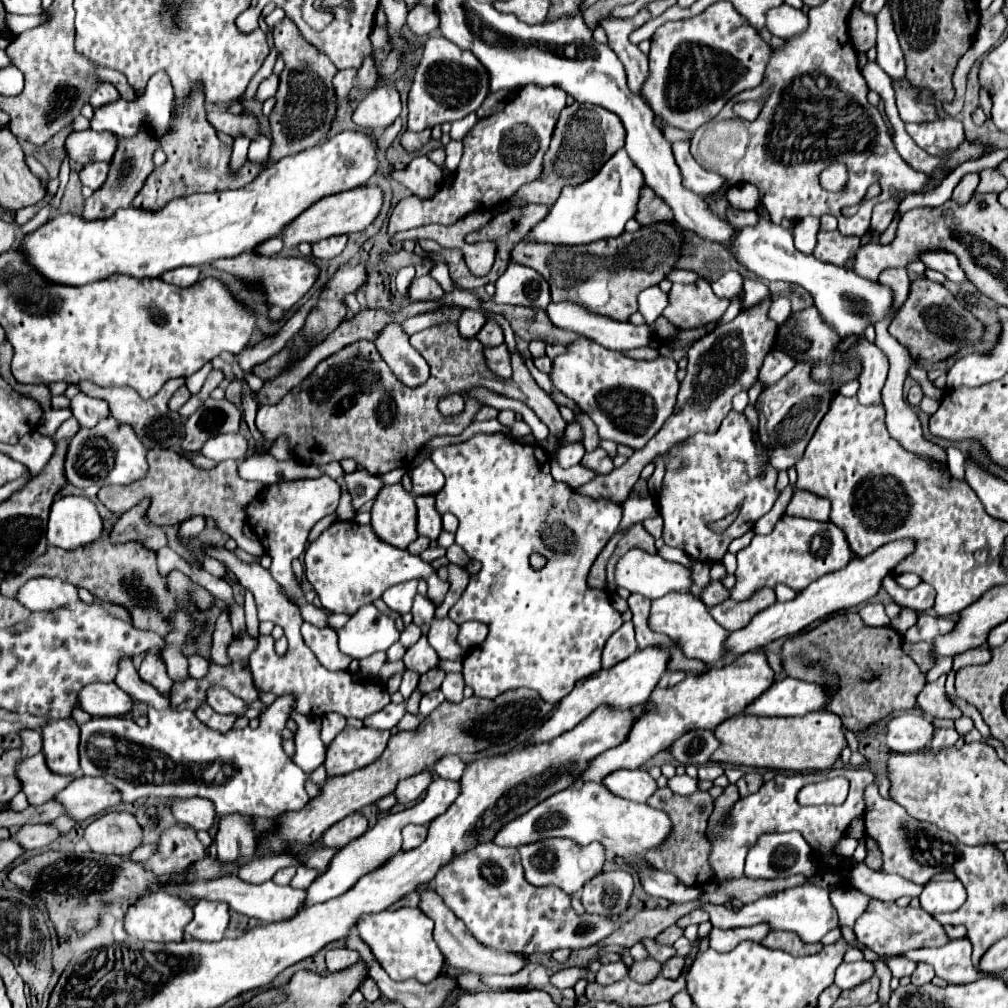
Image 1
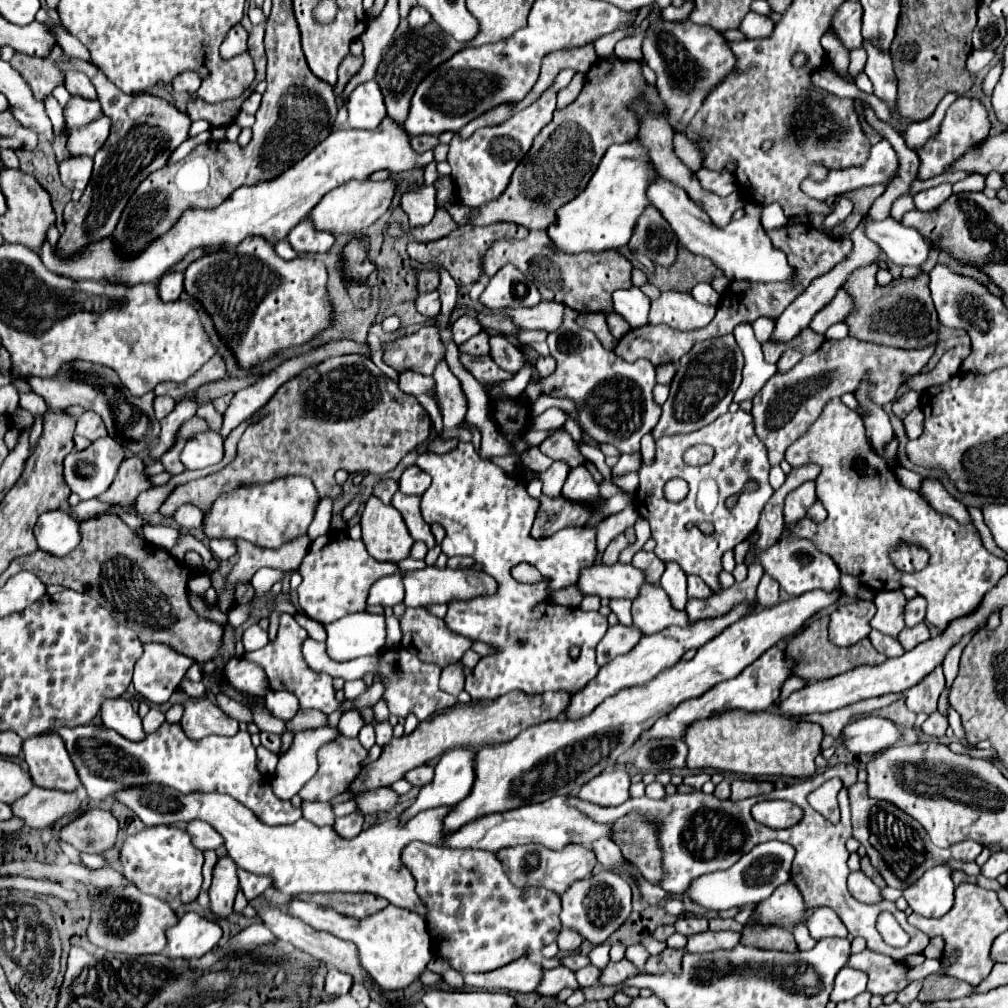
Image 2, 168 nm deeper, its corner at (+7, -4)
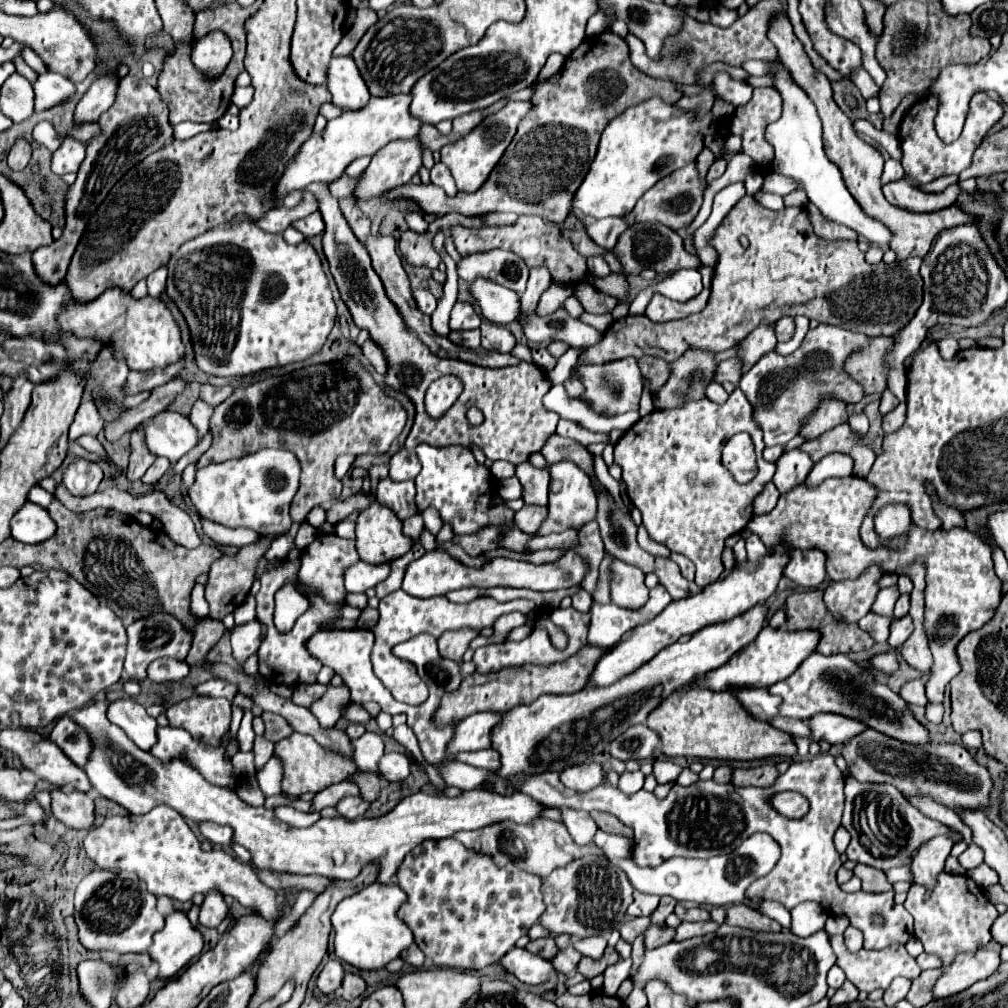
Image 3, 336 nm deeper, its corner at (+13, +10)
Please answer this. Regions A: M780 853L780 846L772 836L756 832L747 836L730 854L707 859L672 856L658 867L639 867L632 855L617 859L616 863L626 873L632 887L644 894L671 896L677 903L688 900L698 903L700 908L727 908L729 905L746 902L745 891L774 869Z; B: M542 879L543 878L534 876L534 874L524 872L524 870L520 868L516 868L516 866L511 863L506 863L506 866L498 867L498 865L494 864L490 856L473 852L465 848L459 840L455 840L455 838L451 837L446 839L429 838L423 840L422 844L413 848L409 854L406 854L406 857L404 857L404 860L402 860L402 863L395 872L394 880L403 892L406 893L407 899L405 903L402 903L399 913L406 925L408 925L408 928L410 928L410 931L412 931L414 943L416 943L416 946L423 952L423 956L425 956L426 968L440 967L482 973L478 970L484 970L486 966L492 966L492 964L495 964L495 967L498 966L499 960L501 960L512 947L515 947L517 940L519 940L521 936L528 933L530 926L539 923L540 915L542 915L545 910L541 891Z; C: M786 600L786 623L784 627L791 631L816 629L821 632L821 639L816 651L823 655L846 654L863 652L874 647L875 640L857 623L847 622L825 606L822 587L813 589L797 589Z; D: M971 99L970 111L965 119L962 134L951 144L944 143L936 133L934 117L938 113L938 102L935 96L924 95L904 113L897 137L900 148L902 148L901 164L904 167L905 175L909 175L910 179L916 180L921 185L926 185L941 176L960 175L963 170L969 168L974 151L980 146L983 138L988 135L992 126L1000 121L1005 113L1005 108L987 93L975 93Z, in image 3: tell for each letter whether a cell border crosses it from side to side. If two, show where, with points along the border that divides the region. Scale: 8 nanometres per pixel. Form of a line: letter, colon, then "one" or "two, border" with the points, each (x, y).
A: one
B: one
C: one
D: one

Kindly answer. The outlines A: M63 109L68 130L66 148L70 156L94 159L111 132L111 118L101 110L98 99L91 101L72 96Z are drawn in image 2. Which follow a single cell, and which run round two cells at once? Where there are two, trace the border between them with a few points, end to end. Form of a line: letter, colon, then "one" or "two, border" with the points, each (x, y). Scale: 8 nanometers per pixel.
A: two, border (104, 115), (97, 117), (86, 125), (77, 126), (68, 131)

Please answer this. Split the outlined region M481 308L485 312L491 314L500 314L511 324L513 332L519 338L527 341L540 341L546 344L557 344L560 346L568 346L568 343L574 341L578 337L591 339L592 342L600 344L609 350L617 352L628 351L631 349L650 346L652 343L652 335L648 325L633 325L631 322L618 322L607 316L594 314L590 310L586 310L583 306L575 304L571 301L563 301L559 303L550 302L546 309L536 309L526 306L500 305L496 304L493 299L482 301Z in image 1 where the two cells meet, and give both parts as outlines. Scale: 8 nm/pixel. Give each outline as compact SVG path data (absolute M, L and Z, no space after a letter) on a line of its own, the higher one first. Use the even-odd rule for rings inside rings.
M493 299L486 302L482 301L480 305L485 312L505 316L515 335L527 342L540 341L546 344L560 344L560 346L567 347L568 343L580 337L580 334L570 333L552 325L545 309L500 305L496 304Z
M563 301L559 303L550 302L545 312L552 325L562 330L567 330L570 333L580 334L580 337L591 339L592 342L600 344L609 350L615 350L617 352L628 351L631 349L642 348L643 346L650 346L652 343L652 335L648 325L633 325L631 322L618 322L607 316L601 316L600 314L594 314L590 310L586 310L583 306L575 304L571 301Z

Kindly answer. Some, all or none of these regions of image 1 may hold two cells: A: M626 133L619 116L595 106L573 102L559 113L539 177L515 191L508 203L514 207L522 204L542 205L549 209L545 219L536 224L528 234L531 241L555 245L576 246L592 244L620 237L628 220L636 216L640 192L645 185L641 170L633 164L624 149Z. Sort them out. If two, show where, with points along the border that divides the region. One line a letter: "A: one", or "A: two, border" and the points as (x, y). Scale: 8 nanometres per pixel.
A: two, border (623, 148), (621, 147), (588, 179), (576, 185), (567, 185), (552, 203), (550, 209)

